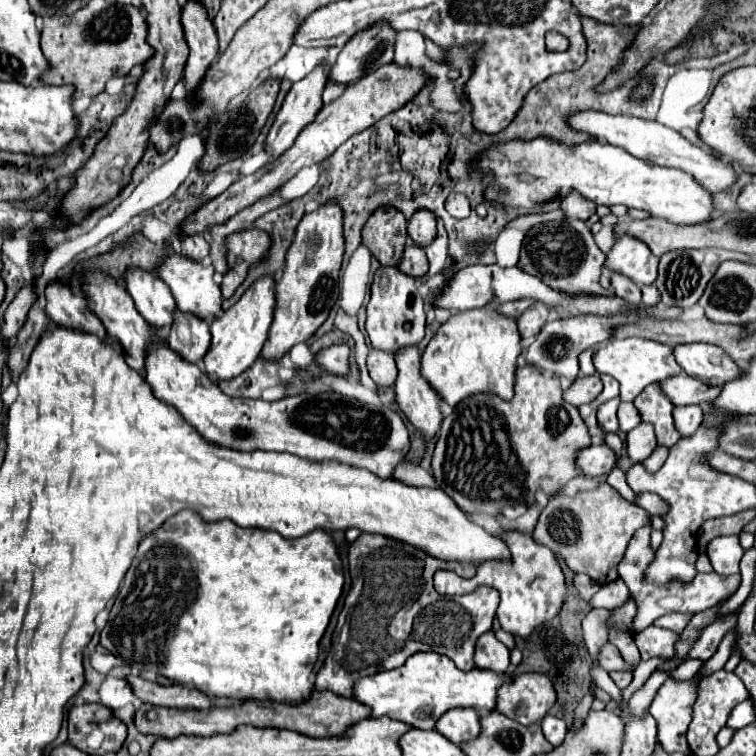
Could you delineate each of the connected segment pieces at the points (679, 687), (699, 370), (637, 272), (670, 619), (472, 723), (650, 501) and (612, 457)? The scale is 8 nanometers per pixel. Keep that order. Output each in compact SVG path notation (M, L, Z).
M695 673L691 679L677 681L667 679L653 703L651 703L651 715L657 721L657 739L663 745L665 753L685 753L689 755L689 745L685 741L685 733L689 723L693 721L693 705L697 701L697 687L701 681L701 673Z
M709 343L677 345L675 359L687 375L713 387L723 387L729 379L741 377L743 371L729 355L725 355L725 351L721 351L721 347Z
M627 235L615 239L605 259L605 267L609 271L629 277L639 287L655 283L657 263L659 263L659 257L655 257L643 241Z
M669 613L669 615L659 617L653 625L657 625L657 627L665 627L665 629L671 629L671 631L675 631L675 633L681 633L681 631L687 627L687 623L689 623L691 617L693 617L691 613Z
M457 707L453 711L447 711L437 721L437 729L451 743L461 745L461 743L473 741L473 739L477 739L477 735L481 735L481 719L479 719L475 709L461 709L461 707Z
M641 493L639 499L637 499L637 505L643 507L643 509L647 509L653 517L655 515L663 517L665 511L669 511L669 505L659 495L655 495L655 493Z
M591 445L587 449L583 449L577 457L577 467L581 473L589 475L589 477L601 477L601 475L609 475L609 471L617 465L617 453L605 445Z

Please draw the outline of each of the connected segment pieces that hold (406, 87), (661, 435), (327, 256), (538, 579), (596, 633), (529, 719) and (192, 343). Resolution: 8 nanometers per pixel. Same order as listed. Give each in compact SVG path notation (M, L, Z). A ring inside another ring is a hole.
M395 63L383 65L375 73L369 73L365 77L361 77L355 85L347 87L341 97L333 99L329 105L323 105L321 111L317 113L317 117L297 135L295 143L277 161L263 165L261 169L257 169L251 175L241 175L221 195L217 195L217 197L209 199L207 203L203 203L195 211L193 223L181 225L177 229L175 237L181 239L181 235L179 235L181 231L211 231L211 227L225 223L225 219L231 219L235 215L235 211L241 211L241 209L253 205L257 199L263 199L265 195L271 195L273 191L277 191L285 181L289 181L303 167L311 167L311 165L317 165L317 163L325 161L351 135L369 129L371 125L375 125L387 113L403 107L407 101L411 101L417 95L417 91L425 85L427 79L429 77L423 71L417 71L417 69L411 69L411 67L399 67Z
M657 383L645 387L645 391L641 391L641 395L637 395L637 399L633 403L639 409L643 421L653 423L657 441L661 445L671 447L679 441L679 433L677 433L677 429L673 425L673 417L671 417L673 403L659 391Z
M325 203L325 207L319 207L301 219L287 251L283 275L277 283L275 317L261 353L265 359L279 359L295 343L307 341L327 319L331 307L339 299L337 281L343 261L343 243L341 207L337 207L337 203Z
M505 531L501 539L509 545L513 559L511 561L485 561L477 565L477 573L471 579L461 579L459 575L451 571L437 571L435 575L435 587L439 595L467 595L473 593L481 585L495 587L501 593L499 603L499 623L505 631L517 635L517 637L529 637L541 623L547 623L549 619L555 619L561 613L561 607L565 603L565 575L559 567L557 557L551 549L537 545L531 535Z
M593 609L583 619L583 639L587 643L587 649L589 649L589 655L593 657L595 667L599 667L597 651L601 651L601 647L609 639L609 615L613 615L611 609Z
M523 673L497 693L497 711L521 725L535 725L557 703L553 683L539 673Z
M175 311L175 321L171 325L169 333L169 347L179 353L187 363L201 365L203 357L209 351L209 325L195 315L185 315L181 311Z

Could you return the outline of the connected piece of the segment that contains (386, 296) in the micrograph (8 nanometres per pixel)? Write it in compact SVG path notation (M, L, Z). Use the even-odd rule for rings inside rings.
M379 267L371 283L371 299L367 303L367 323L369 341L375 349L385 349L395 353L399 347L417 345L425 335L425 311L423 297L417 291L413 277L399 271L399 267Z

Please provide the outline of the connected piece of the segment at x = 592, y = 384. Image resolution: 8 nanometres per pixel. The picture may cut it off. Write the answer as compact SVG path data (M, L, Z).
M597 375L577 377L573 385L563 393L563 399L575 407L583 403L591 403L601 393L601 379Z

